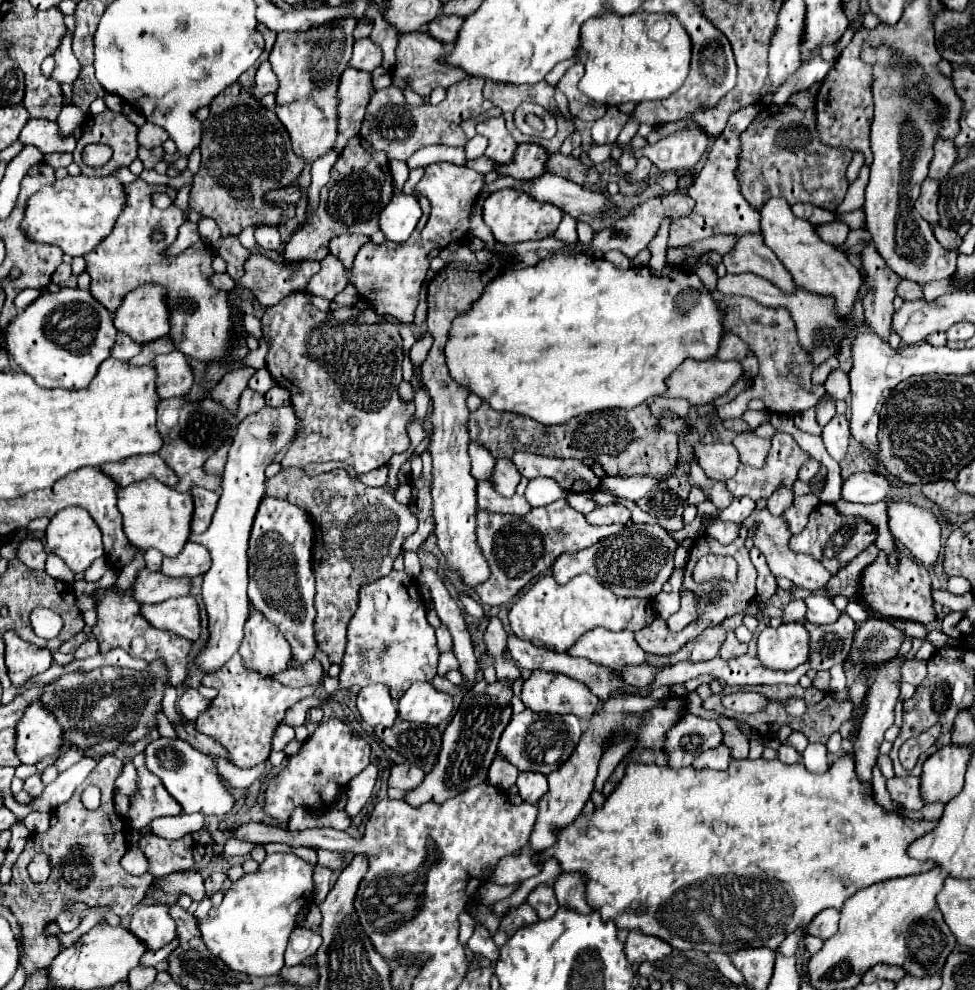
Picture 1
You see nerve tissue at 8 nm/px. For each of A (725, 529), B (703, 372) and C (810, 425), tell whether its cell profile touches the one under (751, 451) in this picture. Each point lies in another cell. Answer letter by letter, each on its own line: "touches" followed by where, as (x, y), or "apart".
A: apart
B: apart
C: apart

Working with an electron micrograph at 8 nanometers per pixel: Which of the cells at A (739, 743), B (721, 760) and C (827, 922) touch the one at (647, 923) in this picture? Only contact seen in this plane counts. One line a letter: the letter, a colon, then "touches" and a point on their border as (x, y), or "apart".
A: touches (740, 758)
B: touches (712, 768)
C: touches (821, 911)

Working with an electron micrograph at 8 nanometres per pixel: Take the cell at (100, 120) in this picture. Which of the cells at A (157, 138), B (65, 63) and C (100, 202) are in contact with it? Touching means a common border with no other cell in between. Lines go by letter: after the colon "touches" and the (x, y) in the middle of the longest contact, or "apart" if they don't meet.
A: touches (136, 136)
B: apart
C: touches (95, 176)

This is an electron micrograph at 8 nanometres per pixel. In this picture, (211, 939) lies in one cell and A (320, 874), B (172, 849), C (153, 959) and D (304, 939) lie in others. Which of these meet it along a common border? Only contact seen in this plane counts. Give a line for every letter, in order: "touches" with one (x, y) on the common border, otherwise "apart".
A: touches (313, 883)
B: apart
C: apart
D: touches (287, 945)

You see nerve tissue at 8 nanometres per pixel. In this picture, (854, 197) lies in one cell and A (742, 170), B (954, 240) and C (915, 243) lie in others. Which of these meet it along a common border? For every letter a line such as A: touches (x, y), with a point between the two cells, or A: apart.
A: touches (843, 199)
B: apart
C: touches (866, 186)

